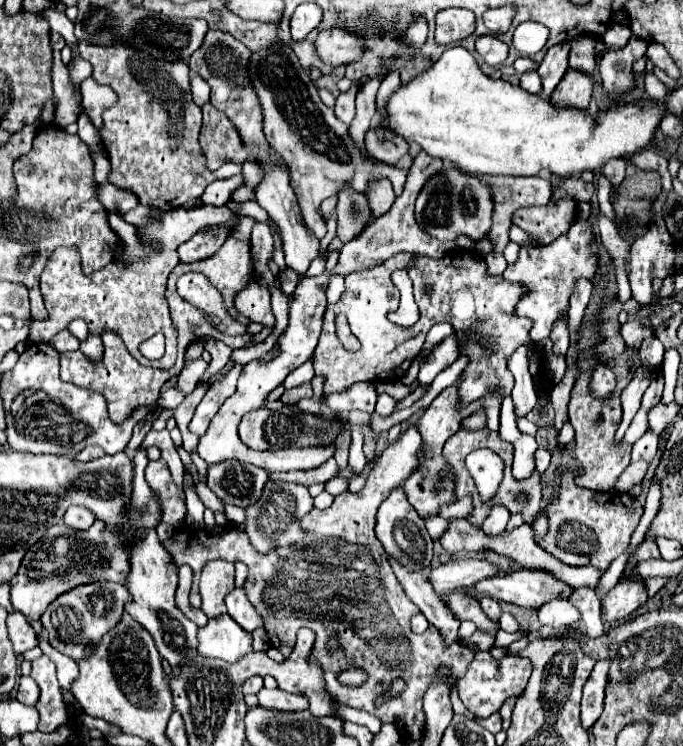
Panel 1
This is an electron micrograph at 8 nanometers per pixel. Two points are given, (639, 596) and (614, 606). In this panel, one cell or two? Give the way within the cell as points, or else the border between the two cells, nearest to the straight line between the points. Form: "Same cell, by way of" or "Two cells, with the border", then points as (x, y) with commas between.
Same cell, by way of (626, 603)

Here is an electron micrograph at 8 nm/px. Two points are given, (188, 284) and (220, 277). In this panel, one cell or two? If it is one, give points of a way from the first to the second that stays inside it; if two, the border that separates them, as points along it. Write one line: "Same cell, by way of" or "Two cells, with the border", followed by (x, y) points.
Two cells, with the border (178, 291), (178, 280), (181, 275), (189, 272), (199, 272), (205, 275), (210, 283), (221, 292), (223, 305), (228, 310), (230, 316)

